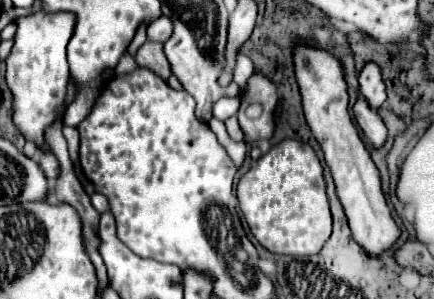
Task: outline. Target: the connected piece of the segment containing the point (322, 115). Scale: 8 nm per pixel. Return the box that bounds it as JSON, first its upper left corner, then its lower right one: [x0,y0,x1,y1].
[294,44,400,254]

